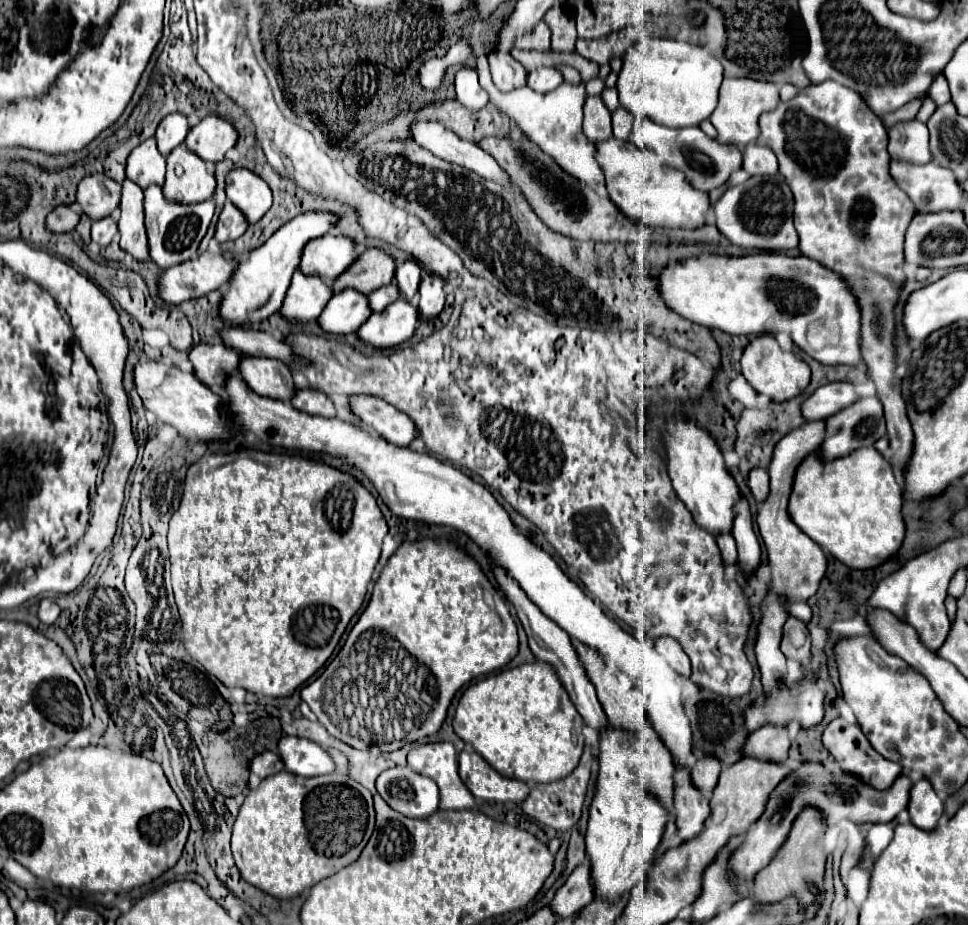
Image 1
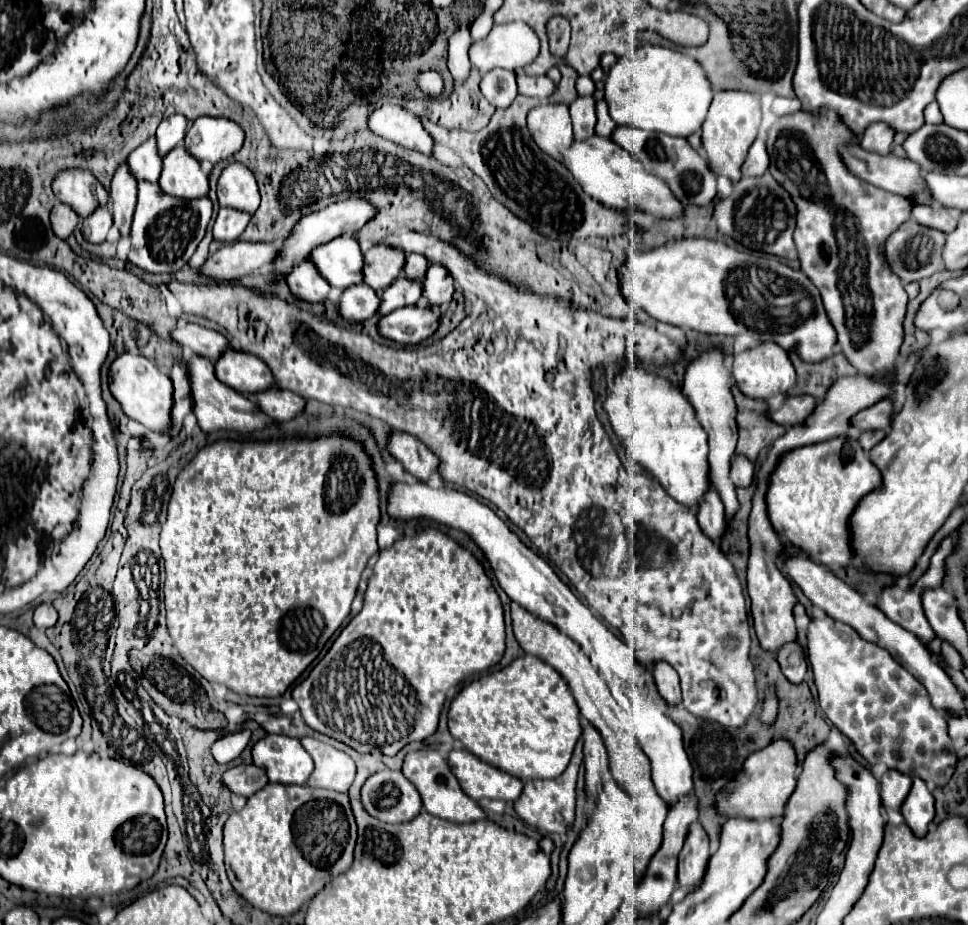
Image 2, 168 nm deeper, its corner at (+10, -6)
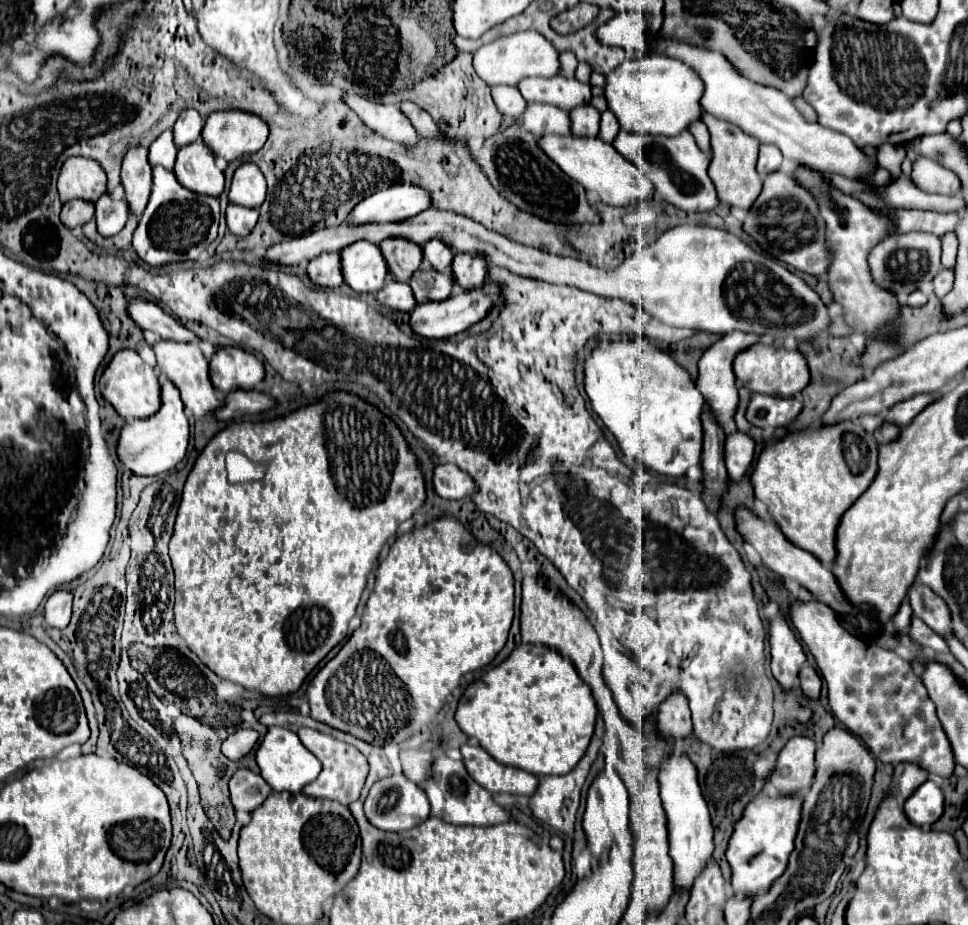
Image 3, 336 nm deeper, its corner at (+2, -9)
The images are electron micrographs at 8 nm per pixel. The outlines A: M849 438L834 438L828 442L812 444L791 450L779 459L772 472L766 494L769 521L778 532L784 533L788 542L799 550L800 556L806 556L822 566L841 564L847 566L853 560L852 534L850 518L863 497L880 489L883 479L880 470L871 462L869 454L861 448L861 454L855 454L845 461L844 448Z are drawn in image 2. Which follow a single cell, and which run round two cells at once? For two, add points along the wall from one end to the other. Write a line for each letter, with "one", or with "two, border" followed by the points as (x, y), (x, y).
A: one

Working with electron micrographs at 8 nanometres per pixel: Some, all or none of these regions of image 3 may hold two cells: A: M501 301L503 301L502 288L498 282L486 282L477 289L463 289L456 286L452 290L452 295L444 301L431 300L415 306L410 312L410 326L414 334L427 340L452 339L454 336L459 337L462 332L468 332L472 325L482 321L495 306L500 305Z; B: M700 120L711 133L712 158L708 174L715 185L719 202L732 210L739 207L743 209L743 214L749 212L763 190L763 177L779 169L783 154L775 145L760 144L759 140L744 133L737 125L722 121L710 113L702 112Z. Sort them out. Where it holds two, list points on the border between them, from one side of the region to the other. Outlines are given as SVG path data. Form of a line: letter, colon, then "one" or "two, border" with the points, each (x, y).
A: one
B: two, border (760, 144), (757, 147), (755, 168), (762, 177)

